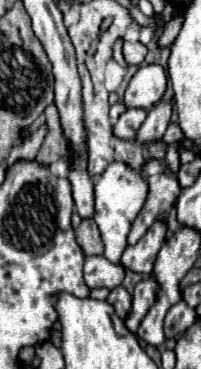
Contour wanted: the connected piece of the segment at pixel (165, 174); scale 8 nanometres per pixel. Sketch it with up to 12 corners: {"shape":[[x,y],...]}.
{"shape":[[147,161],[149,197],[127,239],[135,245],[181,193],[167,165]]}

